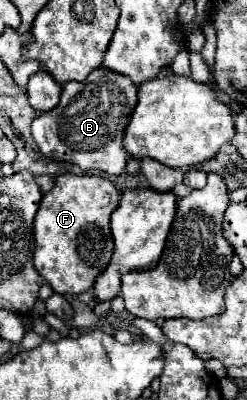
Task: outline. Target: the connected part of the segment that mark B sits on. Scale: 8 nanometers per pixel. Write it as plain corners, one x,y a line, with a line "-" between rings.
104,68
94,70
84,82
66,82
60,104
32,122
32,138
46,158
78,164
84,172
100,170
118,176
128,160
122,138
136,108
136,92
138,88
128,76
104,72

